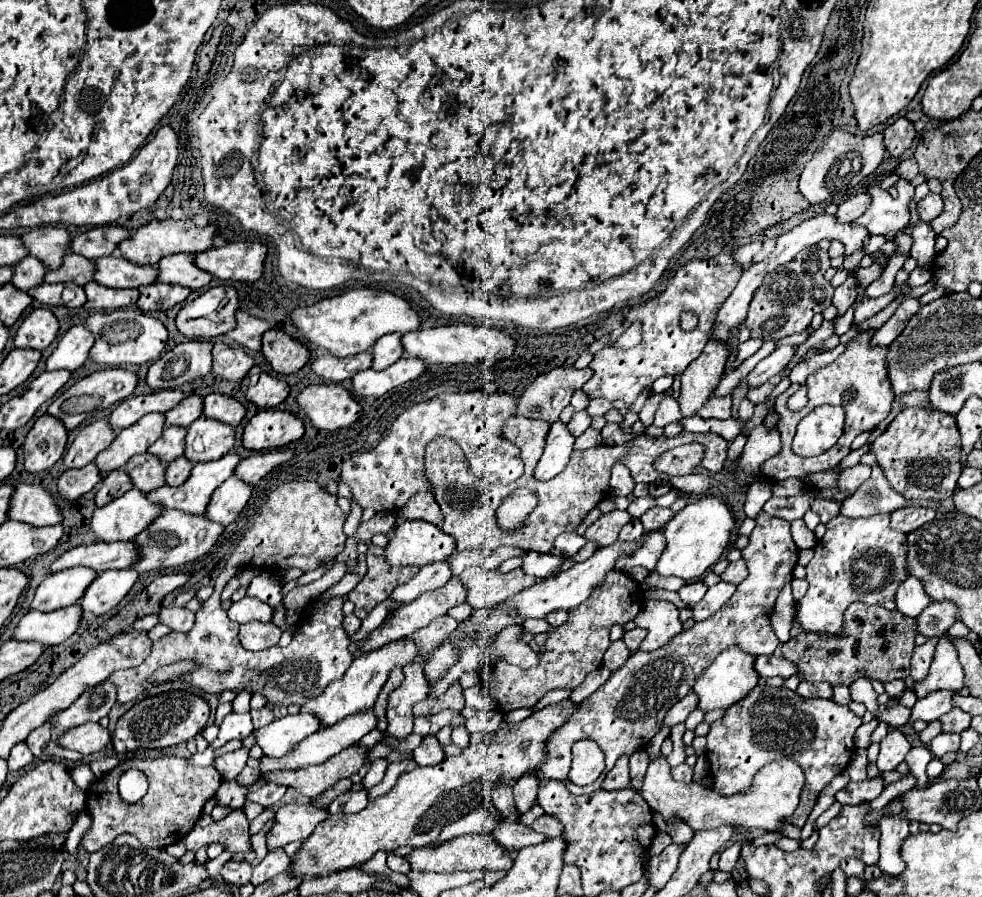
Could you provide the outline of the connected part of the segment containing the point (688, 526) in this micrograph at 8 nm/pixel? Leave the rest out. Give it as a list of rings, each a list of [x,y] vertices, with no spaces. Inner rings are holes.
[[[712,496],[690,502],[664,526],[666,548],[656,562],[656,572],[660,576],[678,576],[682,580],[700,578],[724,554],[732,528],[734,528],[734,518],[722,498]]]

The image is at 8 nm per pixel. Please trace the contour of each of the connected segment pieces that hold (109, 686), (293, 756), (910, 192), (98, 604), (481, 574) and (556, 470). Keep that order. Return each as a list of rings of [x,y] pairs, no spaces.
[[[112,682],[98,684],[96,688],[84,692],[76,704],[56,714],[58,730],[68,730],[86,722],[98,722],[104,718],[116,702],[116,686]]]
[[[370,708],[370,710],[360,710],[360,712],[356,712],[356,714],[350,714],[350,716],[346,716],[344,720],[340,720],[340,722],[328,726],[328,728],[322,728],[320,732],[314,732],[312,736],[306,736],[304,740],[300,740],[300,742],[296,744],[296,748],[294,748],[292,752],[288,752],[288,754],[282,756],[282,758],[262,756],[262,758],[260,758],[260,774],[266,776],[266,774],[278,772],[278,770],[300,770],[300,768],[306,768],[306,766],[322,764],[322,762],[326,762],[328,758],[332,758],[334,754],[342,752],[344,748],[358,744],[358,740],[360,740],[362,736],[366,736],[370,730],[374,730],[376,724],[378,724],[378,718],[376,718],[376,714],[372,712],[372,708]]]
[[[892,172],[880,174],[868,188],[866,194],[870,196],[870,204],[866,212],[854,222],[854,226],[864,226],[868,234],[896,234],[902,228],[908,226],[910,220],[910,200],[914,198],[914,186],[898,178],[896,196],[892,196],[888,190],[884,190],[880,184],[890,176]]]
[[[108,570],[96,576],[94,584],[88,586],[84,598],[80,600],[84,614],[102,616],[110,612],[134,586],[138,578],[136,570]]]
[[[466,568],[460,576],[460,584],[468,590],[466,602],[476,608],[488,608],[498,602],[504,602],[508,596],[514,596],[536,584],[534,576],[524,574],[520,568],[508,574],[500,574],[496,570],[484,572],[482,568]]]
[[[562,422],[552,424],[546,434],[544,454],[534,468],[534,478],[550,480],[556,474],[560,474],[570,460],[572,448],[574,448],[574,436],[568,432],[568,428]]]

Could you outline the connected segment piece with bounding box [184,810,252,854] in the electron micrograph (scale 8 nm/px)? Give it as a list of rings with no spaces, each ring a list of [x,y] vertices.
[[[233,810],[222,820],[222,822],[214,822],[206,828],[194,826],[192,832],[184,838],[184,844],[188,850],[198,850],[204,844],[212,844],[212,842],[220,842],[226,846],[228,852],[250,852],[252,844],[250,844],[250,832],[248,832],[248,820],[244,820],[245,813],[242,810]]]

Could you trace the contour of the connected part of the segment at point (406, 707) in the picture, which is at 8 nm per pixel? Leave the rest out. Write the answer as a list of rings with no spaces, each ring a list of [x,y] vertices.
[[[408,664],[408,668],[404,668],[404,676],[404,684],[388,696],[386,708],[386,734],[398,740],[404,740],[412,732],[412,706],[428,696],[428,686],[424,684],[420,672],[416,672],[416,664]]]

